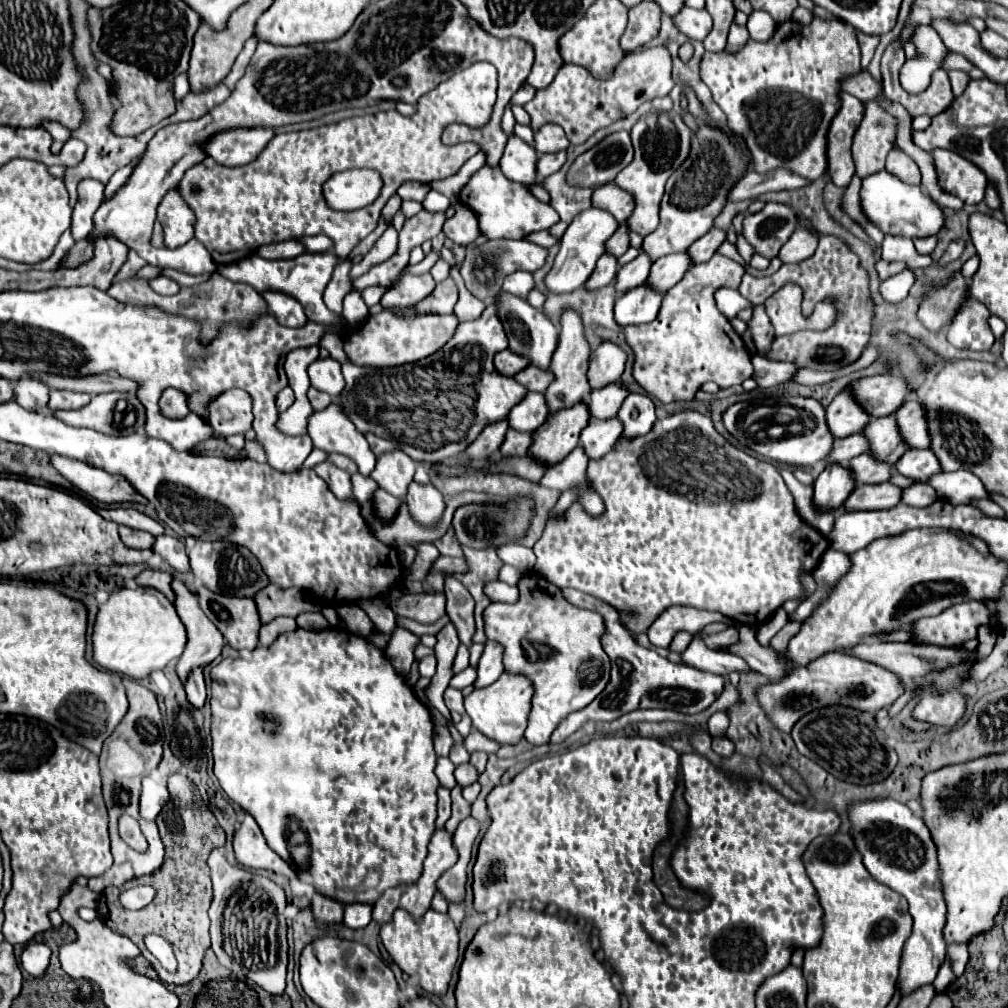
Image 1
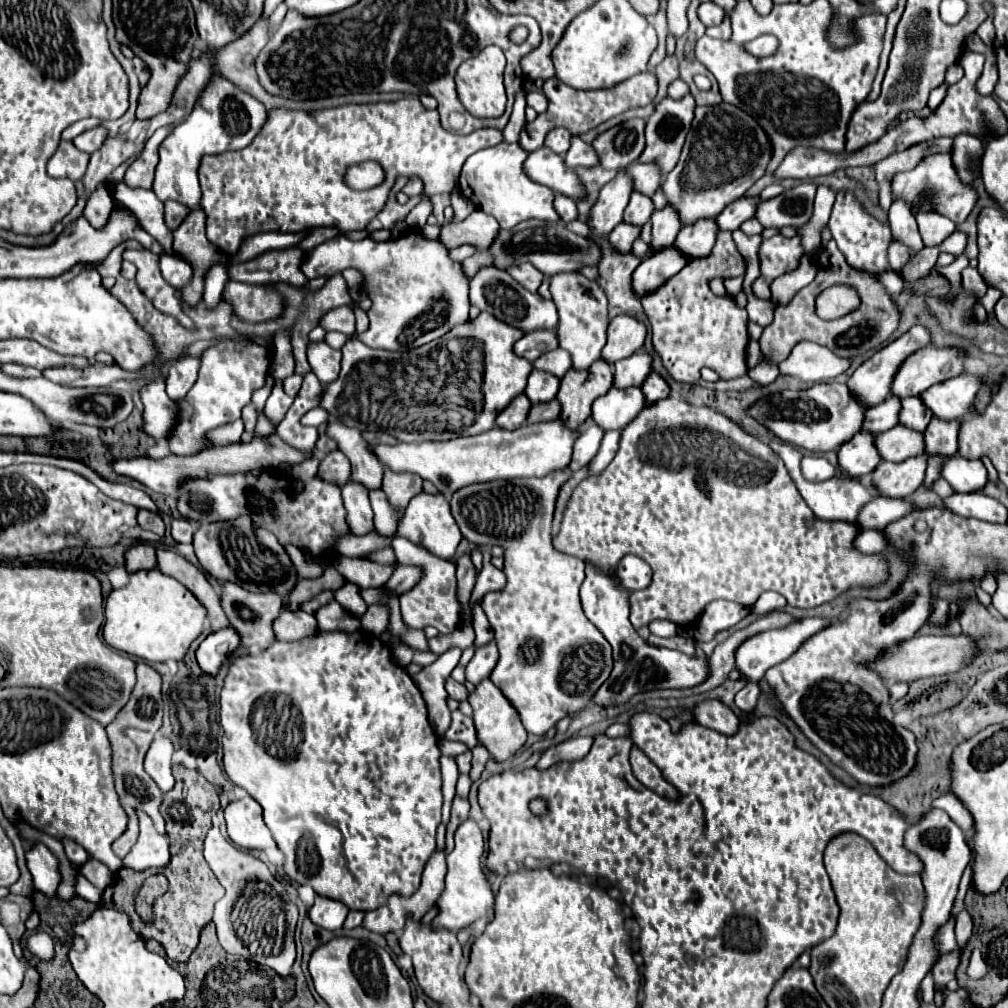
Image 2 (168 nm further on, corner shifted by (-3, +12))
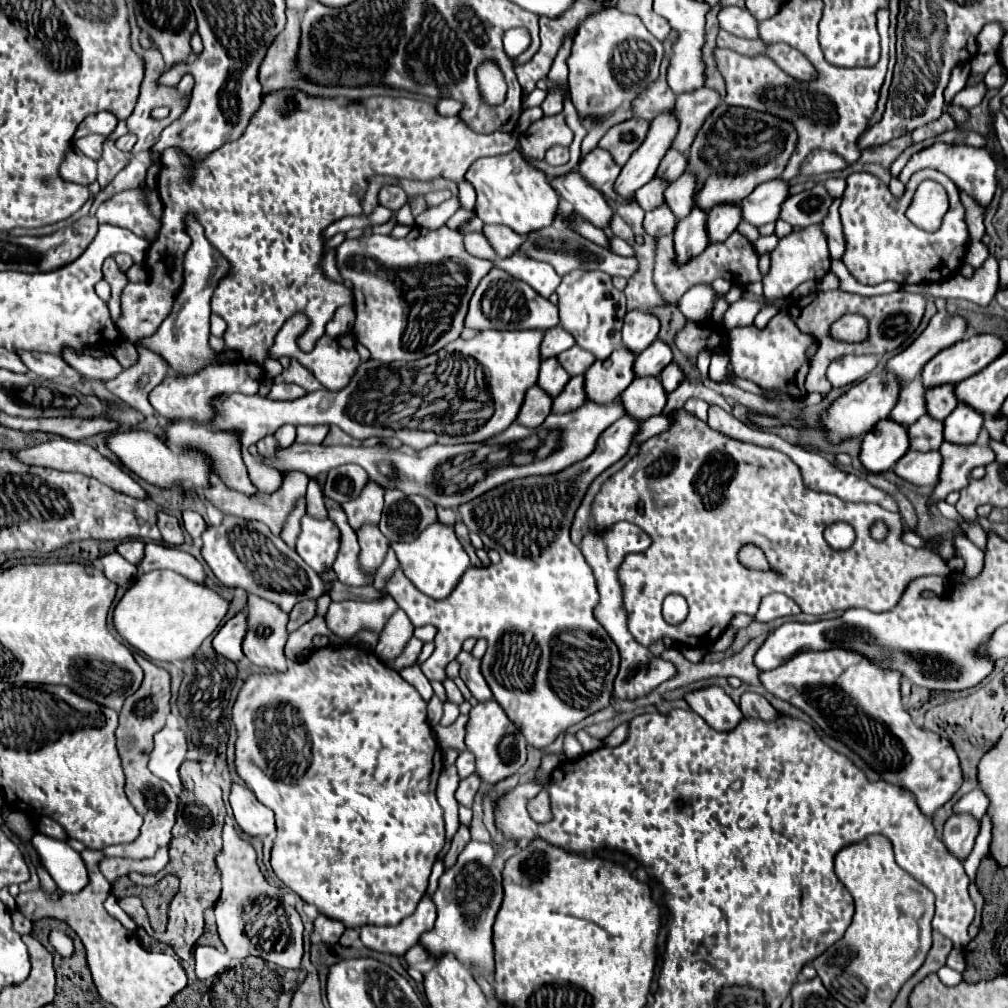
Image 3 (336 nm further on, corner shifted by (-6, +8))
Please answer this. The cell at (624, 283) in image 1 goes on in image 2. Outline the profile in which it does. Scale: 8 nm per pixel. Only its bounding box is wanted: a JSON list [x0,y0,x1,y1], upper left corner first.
[646,207,680,255]

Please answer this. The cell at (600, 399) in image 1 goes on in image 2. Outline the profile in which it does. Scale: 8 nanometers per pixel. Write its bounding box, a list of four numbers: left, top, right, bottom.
[614,353,652,389]

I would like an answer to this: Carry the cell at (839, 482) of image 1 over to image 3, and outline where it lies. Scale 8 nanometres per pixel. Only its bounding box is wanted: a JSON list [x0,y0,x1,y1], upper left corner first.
[861,419,909,473]

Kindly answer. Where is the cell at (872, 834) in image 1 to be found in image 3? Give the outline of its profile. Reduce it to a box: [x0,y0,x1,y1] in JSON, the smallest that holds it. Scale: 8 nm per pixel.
[945,813,981,859]

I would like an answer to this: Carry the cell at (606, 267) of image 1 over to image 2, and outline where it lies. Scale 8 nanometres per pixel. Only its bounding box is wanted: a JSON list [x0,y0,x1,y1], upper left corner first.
[608,223,640,251]

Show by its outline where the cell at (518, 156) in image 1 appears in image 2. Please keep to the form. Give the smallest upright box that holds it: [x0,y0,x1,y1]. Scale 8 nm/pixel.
[524,147,582,197]

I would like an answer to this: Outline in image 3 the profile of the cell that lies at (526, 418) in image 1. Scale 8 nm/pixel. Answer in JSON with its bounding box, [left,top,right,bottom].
[539,359,569,397]

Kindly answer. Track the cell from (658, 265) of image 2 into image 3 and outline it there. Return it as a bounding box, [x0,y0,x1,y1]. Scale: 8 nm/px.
[675,205,709,263]

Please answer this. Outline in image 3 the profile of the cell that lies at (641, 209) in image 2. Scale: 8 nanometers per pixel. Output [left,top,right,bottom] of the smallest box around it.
[635,177,669,211]

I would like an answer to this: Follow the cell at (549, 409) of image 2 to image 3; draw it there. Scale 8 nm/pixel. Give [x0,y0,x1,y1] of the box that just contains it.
[553,375,587,413]

